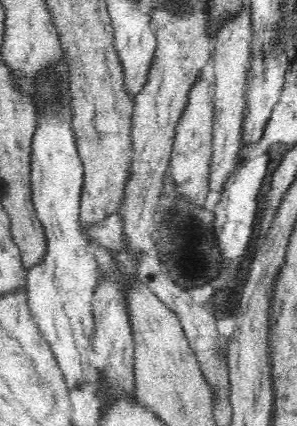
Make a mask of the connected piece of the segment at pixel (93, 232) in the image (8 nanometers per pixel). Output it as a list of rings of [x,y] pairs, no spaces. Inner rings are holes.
[[[120,214],[109,215],[106,219],[88,229],[85,227],[82,229],[82,233],[89,246],[96,242],[99,246],[104,246],[115,253],[128,251]]]

